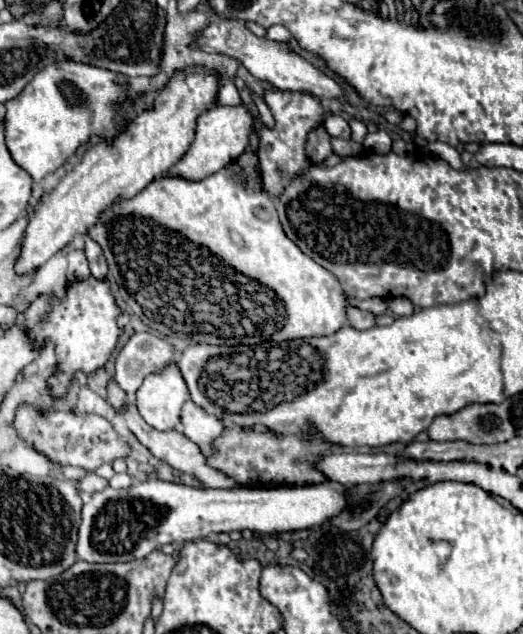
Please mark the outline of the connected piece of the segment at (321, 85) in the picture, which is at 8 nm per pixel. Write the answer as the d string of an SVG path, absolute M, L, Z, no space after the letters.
M226 19L226 21L210 23L204 31L198 33L196 41L192 41L192 47L198 47L206 53L222 53L222 55L234 57L254 77L268 81L276 89L282 89L282 91L306 91L306 93L312 93L312 95L318 95L318 97L328 97L328 99L340 99L342 97L342 89L338 87L338 83L334 79L320 73L314 65L310 65L306 59L302 59L300 55L296 55L294 51L290 51L282 43L274 43L270 39L256 37L240 21Z

